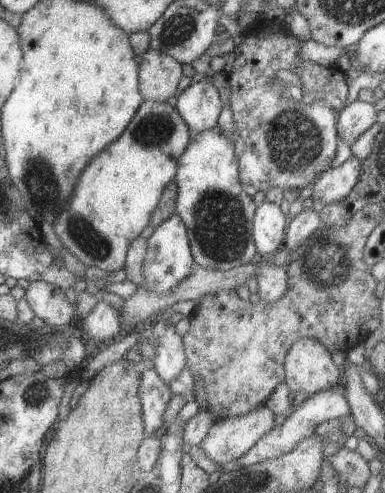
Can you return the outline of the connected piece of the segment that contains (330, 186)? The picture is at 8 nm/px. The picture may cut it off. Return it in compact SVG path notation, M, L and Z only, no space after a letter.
M353 155L340 166L324 170L314 185L311 198L320 199L324 204L340 201L357 182L360 170L361 161Z

